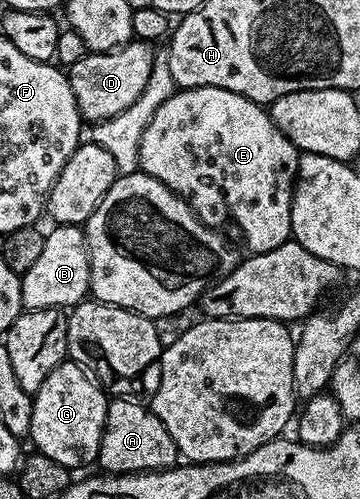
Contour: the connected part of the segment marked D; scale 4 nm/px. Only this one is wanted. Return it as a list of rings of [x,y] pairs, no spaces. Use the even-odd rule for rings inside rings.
[[[131,40],[118,50],[103,54],[87,52],[75,66],[69,67],[70,87],[76,96],[76,104],[87,123],[103,122],[112,116],[120,116],[124,108],[136,104],[148,84],[148,76],[154,67],[155,47],[149,42]]]

